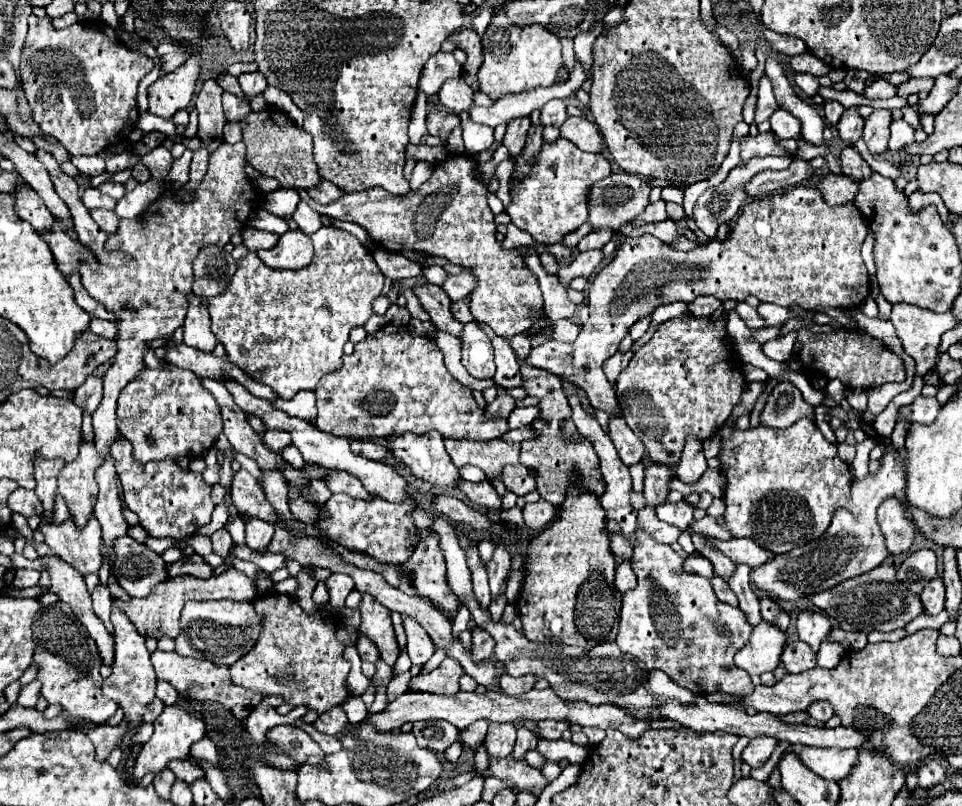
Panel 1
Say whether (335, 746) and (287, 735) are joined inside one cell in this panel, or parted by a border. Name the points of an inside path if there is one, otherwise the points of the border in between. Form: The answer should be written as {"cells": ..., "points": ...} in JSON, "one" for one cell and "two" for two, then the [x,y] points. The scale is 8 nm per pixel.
{"cells":"two","points":[[292,724],[308,732],[311,738],[321,746],[322,751],[326,755]]}

